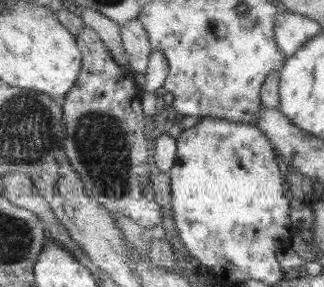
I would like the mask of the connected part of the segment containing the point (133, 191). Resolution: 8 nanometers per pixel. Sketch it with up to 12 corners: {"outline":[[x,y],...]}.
{"outline":[[83,24],[62,100],[88,196],[150,230],[144,91]]}

